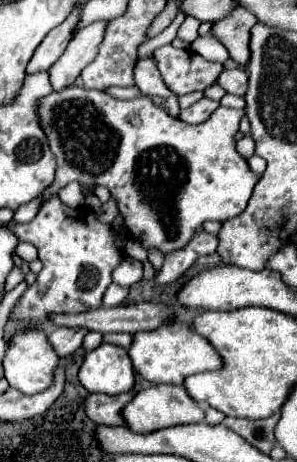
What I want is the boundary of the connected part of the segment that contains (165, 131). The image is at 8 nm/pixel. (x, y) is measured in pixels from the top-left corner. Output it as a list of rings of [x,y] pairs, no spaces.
[[[71,85],[67,91],[51,93],[47,99],[41,99],[39,115],[57,159],[57,177],[53,187],[45,193],[45,199],[71,181],[79,181],[83,187],[105,185],[111,191],[111,197],[117,199],[119,213],[125,217],[131,237],[139,239],[143,247],[153,245],[163,253],[185,247],[203,221],[225,221],[239,215],[247,207],[253,187],[259,181],[235,147],[235,133],[239,131],[243,111],[219,107],[205,123],[189,125],[167,115],[147,95],[121,101],[103,91]]]

